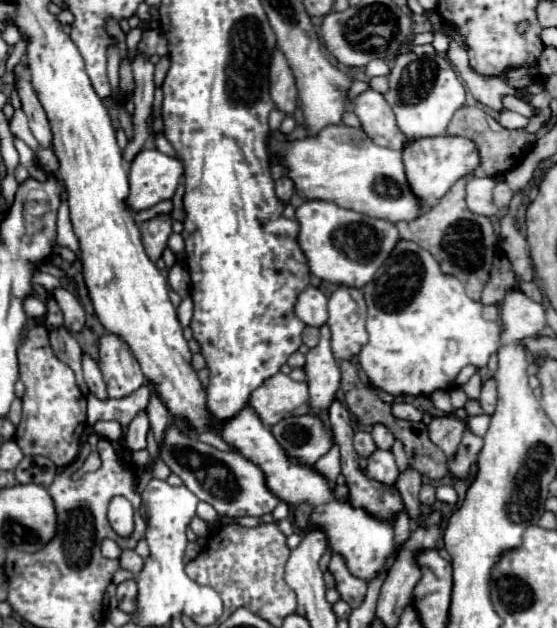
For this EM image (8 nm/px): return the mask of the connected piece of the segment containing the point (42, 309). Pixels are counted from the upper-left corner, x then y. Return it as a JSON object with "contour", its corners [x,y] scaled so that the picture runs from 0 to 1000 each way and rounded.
{"contour":[[[52,471],[43,479],[43,494],[47,500],[63,510],[74,510],[84,498],[83,484],[63,471]]]}

